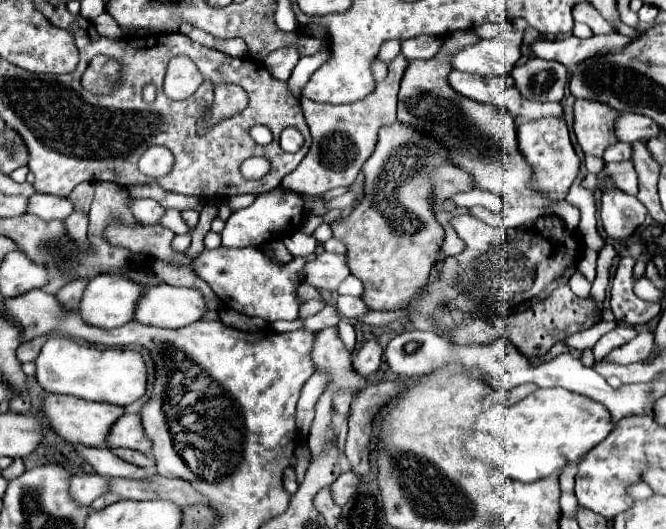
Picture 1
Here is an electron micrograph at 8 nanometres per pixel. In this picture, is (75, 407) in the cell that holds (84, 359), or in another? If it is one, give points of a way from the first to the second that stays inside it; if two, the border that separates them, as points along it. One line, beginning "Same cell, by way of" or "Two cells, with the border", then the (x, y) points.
Two cells, with the border (47, 394), (74, 395), (74, 397), (81, 397), (82, 399), (87, 399), (88, 401), (99, 401), (102, 403), (111, 403), (112, 405), (125, 406)

